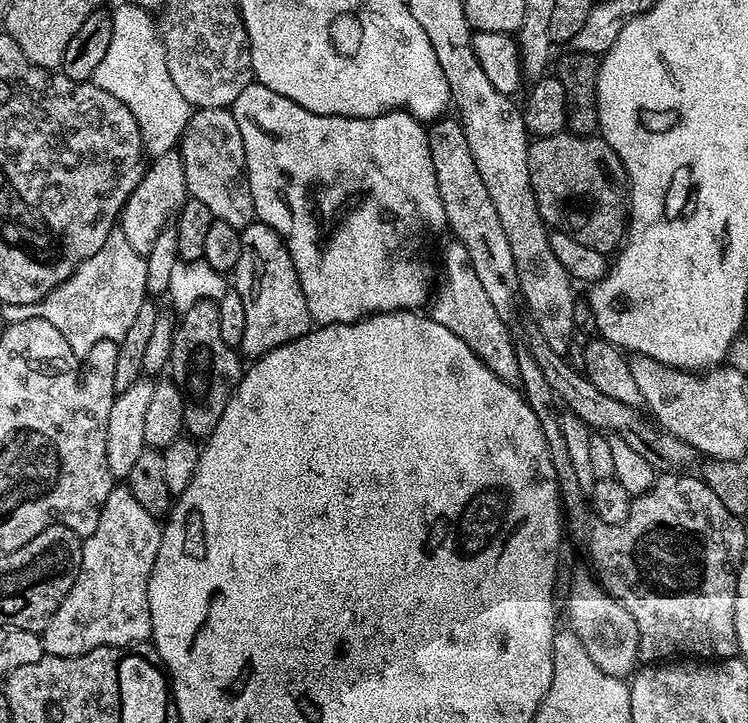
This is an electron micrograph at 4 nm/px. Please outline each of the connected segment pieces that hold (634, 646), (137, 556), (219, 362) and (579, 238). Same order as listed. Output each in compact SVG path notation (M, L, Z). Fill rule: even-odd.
M578 574L573 577L571 592L565 603L567 624L585 646L594 664L606 674L629 677L639 663L640 635L633 615L609 595L593 577Z
M126 486L112 487L98 518L98 530L83 537L82 562L74 586L43 630L47 655L81 656L95 648L143 644L151 637L148 583L154 558L158 558L161 531L161 521L146 514Z
M193 299L190 304L184 317L179 317L175 325L170 379L182 394L184 432L192 438L207 438L214 426L218 426L218 418L222 418L222 410L226 410L226 402L230 402L233 390L240 385L242 356L237 349L222 342L216 301Z
M565 130L553 136L533 139L528 145L528 165L530 186L534 190L538 210L549 229L569 235L575 242L605 254L615 253L619 249L626 236L628 178L618 154L614 154L603 138L599 135L573 136Z

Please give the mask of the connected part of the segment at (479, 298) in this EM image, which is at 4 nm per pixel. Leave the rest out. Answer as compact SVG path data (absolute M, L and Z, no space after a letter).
M451 242L444 248L444 273L440 276L440 289L435 289L430 300L430 315L434 322L446 326L453 334L458 334L474 354L498 378L509 382L519 381L518 358L516 357L517 345L512 344L512 336L509 325L498 318L498 310L490 302L486 290L478 274L474 272L474 266L470 262L470 254L466 254L466 246L459 242Z

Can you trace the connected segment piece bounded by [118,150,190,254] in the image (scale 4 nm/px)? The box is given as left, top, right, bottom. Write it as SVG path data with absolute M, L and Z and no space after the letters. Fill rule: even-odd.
M173 150L155 157L145 167L142 182L130 194L118 217L118 231L134 246L134 250L146 254L162 229L169 227L180 212L180 207L190 198L186 184L186 170L182 166L179 151Z

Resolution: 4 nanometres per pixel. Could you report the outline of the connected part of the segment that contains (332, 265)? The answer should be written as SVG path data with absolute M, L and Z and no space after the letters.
M255 82L246 86L246 90L242 90L242 94L238 94L238 98L234 98L234 102L230 105L234 114L234 122L238 122L238 131L242 134L242 146L246 150L246 170L248 171L248 181L250 182L250 194L254 194L254 206L256 214L261 224L268 224L283 238L284 243L288 246L288 253L294 262L294 270L298 270L298 282L302 286L302 294L306 294L306 306L310 310L313 321L317 325L326 324L352 324L356 320L363 320L365 316L374 316L378 312L403 312L405 310L420 310L429 303L430 288L428 292L428 272L424 269L424 264L419 260L420 256L420 232L440 232L448 228L448 219L446 218L446 210L442 206L442 198L440 197L440 187L436 181L434 174L434 162L430 158L430 146L428 145L429 129L425 127L421 121L414 119L409 112L397 110L395 112L383 112L380 116L374 118L346 118L345 116L319 116L310 110L306 110L302 106L298 106L298 102L290 102L290 98L282 98L282 94L274 94L274 90L270 90L266 86Z

